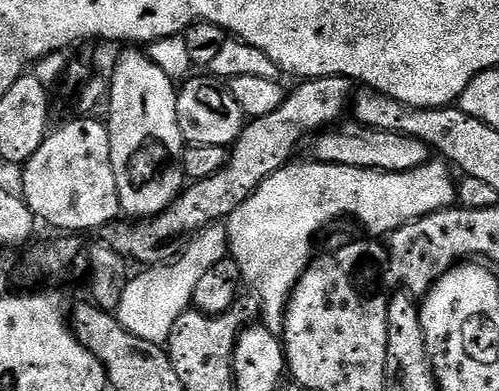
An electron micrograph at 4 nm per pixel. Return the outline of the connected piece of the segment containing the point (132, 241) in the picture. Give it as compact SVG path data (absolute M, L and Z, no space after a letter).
M317 77L301 80L299 84L300 86L293 93L291 90L285 96L282 107L278 107L278 111L273 111L271 115L253 117L245 124L239 139L230 146L228 163L223 165L218 172L201 181L191 182L178 197L173 199L173 203L168 209L164 209L156 216L124 223L128 225L117 224L111 230L111 232L113 231L112 238L110 238L112 248L132 263L144 261L145 266L154 266L157 263L167 262L181 248L182 243L187 242L201 229L223 222L234 210L242 207L242 203L246 203L246 199L250 199L252 192L266 178L274 175L279 169L283 169L295 158L292 156L295 155L296 148L303 143L304 137L311 138L313 135L335 126L343 118L340 116L346 113L346 102L354 92L353 82L349 81L347 77Z

